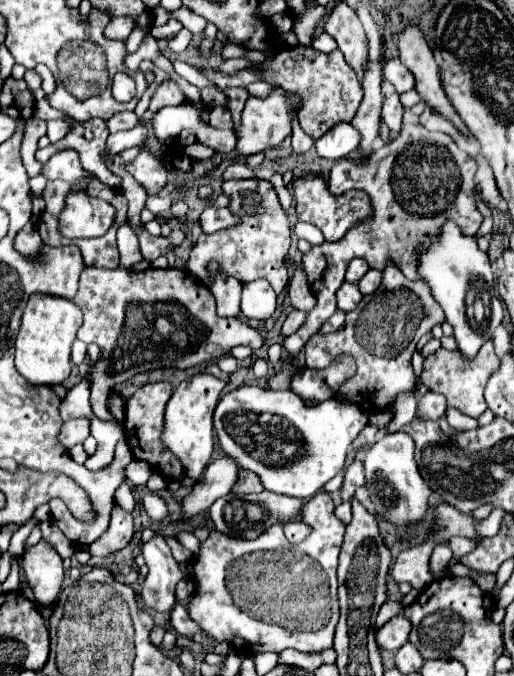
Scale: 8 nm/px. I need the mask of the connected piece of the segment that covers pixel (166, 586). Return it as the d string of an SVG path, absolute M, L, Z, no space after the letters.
M154 532L150 542L142 544L142 556L148 566L148 576L140 590L140 602L150 612L168 614L172 612L172 604L176 604L174 590L184 574L170 552L170 546L158 532Z

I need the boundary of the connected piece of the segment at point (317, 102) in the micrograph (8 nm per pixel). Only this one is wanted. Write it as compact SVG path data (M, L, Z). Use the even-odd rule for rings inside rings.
M290 46L264 62L252 62L250 58L232 58L214 70L226 76L234 76L242 70L258 70L266 84L300 94L304 98L304 104L298 110L298 122L300 128L314 140L324 136L336 124L350 122L362 102L362 84L352 68L348 68L348 64L344 62L340 50L324 54L306 46Z

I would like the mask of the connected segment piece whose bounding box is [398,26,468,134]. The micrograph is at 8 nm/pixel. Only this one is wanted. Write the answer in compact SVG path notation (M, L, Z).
M408 26L398 36L398 50L402 64L412 72L416 80L416 92L420 94L422 102L428 104L436 114L448 118L462 134L468 134L466 124L456 114L454 106L450 104L442 82L440 82L440 70L434 60L432 50L428 48L422 32L416 26Z

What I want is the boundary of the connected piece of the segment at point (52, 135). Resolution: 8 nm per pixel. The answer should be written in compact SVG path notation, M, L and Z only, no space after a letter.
M52 120L48 122L48 130L46 130L46 136L50 142L58 142L60 138L66 136L66 132L70 130L70 124L64 122L64 120Z

